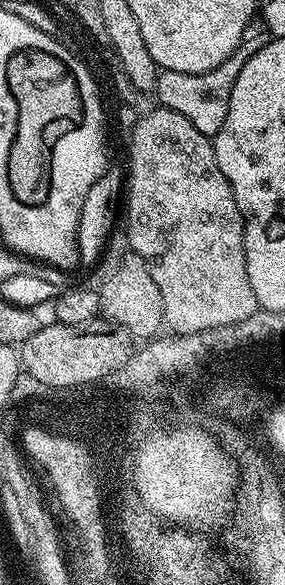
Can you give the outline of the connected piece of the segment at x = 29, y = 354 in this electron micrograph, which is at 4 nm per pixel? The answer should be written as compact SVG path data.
M50 322L41 329L30 331L27 339L19 346L19 363L24 375L31 375L44 385L57 388L80 388L84 380L100 376L101 372L108 372L110 368L122 368L131 355L131 337L123 328L108 322L97 322L92 326L84 324L59 324Z

